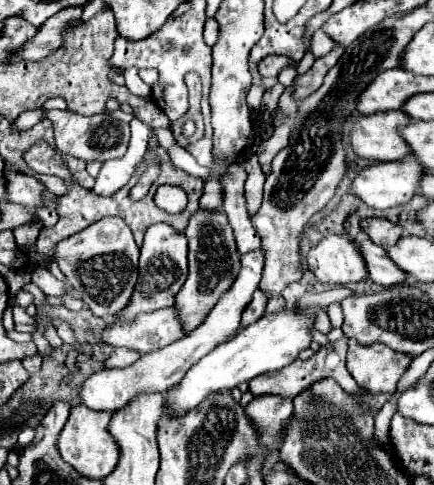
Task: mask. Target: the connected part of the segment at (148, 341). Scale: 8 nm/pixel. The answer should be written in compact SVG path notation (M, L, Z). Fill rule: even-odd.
M175 308L155 310L151 314L139 314L133 322L113 322L103 332L103 342L119 348L139 350L141 354L159 350L179 338L183 338L185 328L179 320Z

